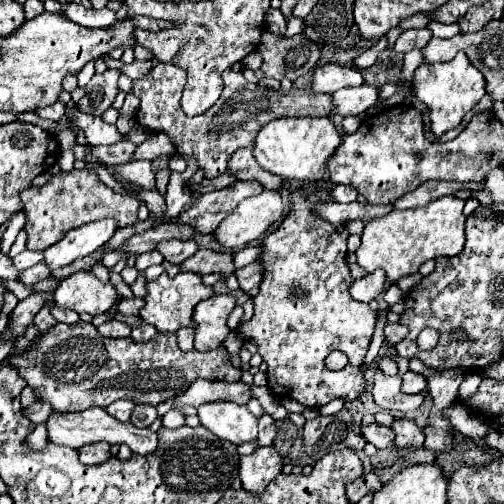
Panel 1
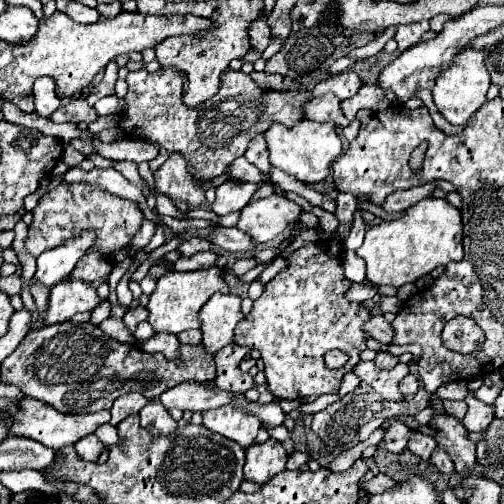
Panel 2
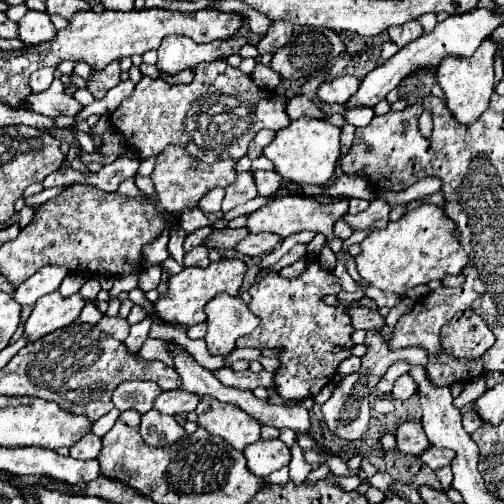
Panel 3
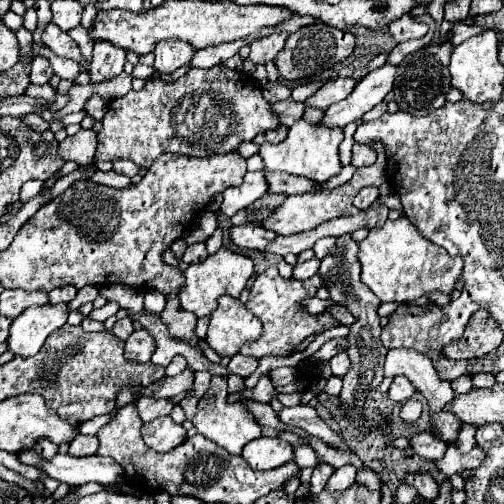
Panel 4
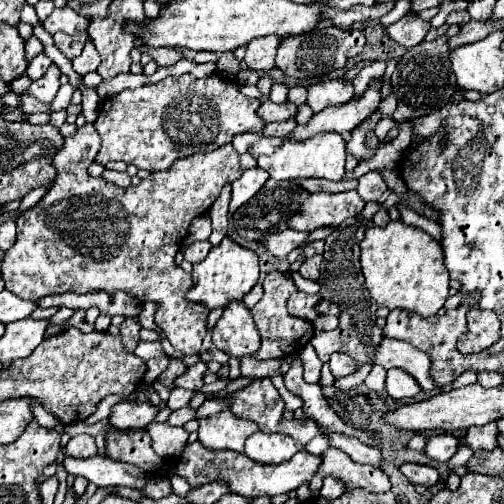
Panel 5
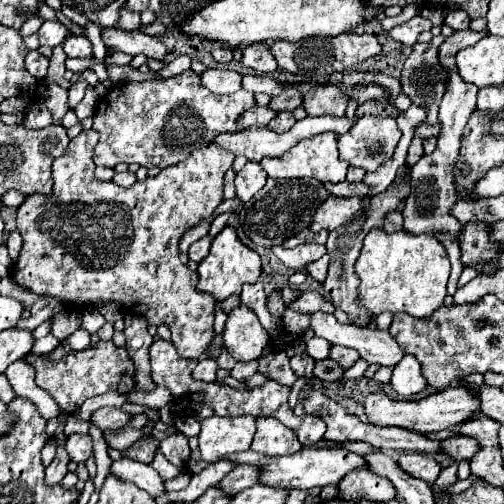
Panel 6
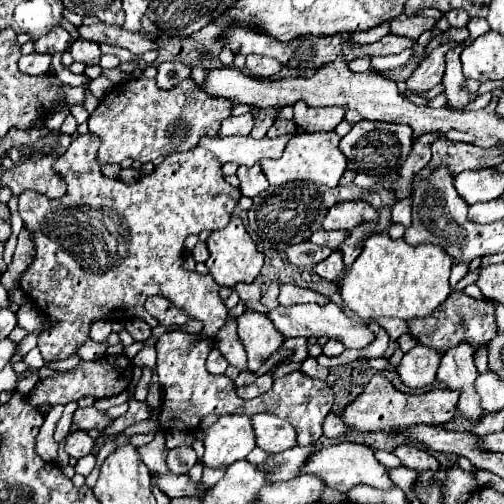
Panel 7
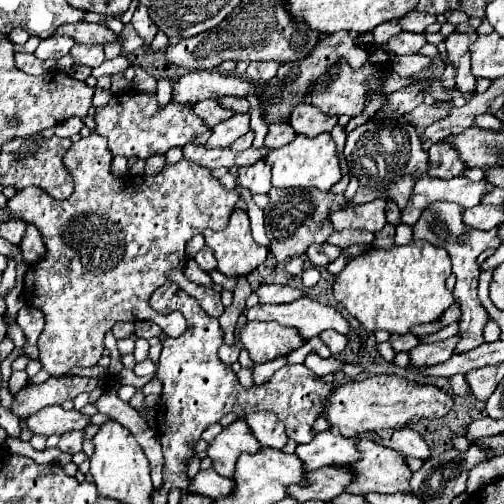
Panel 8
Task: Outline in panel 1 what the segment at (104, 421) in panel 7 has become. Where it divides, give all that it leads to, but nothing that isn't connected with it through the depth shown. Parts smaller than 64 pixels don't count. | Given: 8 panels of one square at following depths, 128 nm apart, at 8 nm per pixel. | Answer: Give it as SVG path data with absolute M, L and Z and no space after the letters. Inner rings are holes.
M194 380L188 390L182 394L176 394L162 404L156 406L158 418L162 418L168 410L178 408L178 406L202 406L208 402L236 402L236 404L246 404L250 398L250 386L244 382L224 382L224 380Z

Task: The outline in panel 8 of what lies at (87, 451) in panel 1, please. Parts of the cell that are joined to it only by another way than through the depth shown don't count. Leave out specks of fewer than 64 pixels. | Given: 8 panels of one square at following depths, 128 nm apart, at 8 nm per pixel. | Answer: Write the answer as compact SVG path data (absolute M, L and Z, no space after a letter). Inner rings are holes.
M72 430L72 432L60 436L58 448L60 448L62 452L76 454L76 452L82 450L82 440L84 440L84 432L82 432L82 430Z

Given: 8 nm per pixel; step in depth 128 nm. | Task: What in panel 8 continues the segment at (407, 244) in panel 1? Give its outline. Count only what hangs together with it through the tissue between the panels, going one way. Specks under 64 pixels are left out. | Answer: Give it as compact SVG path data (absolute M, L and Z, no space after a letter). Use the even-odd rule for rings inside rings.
M414 240L406 246L394 246L390 250L374 248L364 256L356 256L336 276L332 290L336 302L368 332L386 330L390 334L410 334L414 326L438 320L444 310L454 304L454 296L446 288L450 274L452 264L444 248L428 240Z

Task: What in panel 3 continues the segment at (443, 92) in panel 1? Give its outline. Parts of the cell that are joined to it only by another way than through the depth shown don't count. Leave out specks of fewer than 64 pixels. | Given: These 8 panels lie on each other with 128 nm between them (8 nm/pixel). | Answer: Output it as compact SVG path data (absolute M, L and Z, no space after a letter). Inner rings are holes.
M486 38L472 56L468 58L448 56L448 60L442 60L442 64L438 66L436 78L446 94L446 104L450 112L456 116L456 120L460 120L462 124L470 124L478 120L480 114L490 104L490 98L494 94L494 68L492 68L494 52L496 52L496 42Z

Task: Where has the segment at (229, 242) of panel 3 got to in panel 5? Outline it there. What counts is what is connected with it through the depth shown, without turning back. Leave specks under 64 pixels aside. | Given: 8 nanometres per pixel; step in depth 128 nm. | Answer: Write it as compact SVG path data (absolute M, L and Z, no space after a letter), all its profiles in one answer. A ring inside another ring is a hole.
M284 230L284 232L278 232L278 234L272 234L272 236L266 236L262 240L262 244L274 254L274 256L288 256L294 248L298 248L300 244L304 244L308 240L310 234L306 232L298 232L298 230Z

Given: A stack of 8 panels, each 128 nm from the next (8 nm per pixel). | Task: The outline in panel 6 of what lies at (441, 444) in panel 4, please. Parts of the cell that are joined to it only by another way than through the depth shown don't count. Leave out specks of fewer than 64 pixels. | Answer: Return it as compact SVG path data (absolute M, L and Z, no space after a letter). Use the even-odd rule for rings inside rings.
M452 436L444 440L444 452L456 460L470 460L476 452L480 452L480 442L470 436Z

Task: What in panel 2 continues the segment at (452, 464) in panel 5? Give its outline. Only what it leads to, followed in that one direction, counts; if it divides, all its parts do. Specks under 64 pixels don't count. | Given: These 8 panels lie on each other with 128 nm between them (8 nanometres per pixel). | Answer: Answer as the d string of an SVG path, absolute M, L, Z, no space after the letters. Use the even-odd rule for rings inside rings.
M472 394L466 396L466 404L468 404L468 412L464 416L464 426L468 432L482 432L494 418L494 408L476 400Z

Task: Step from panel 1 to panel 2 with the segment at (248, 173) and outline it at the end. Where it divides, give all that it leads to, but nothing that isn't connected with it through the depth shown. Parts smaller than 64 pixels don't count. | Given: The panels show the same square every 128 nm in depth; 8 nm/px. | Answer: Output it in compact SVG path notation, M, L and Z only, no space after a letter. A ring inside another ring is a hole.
M260 134L252 140L252 144L248 146L248 152L244 156L250 164L254 164L258 170L262 170L266 174L266 182L270 182L270 176L268 176L270 162L268 162L268 150L266 150L266 144L264 144L264 134ZM286 192L286 196L292 200L292 202L296 202L296 204L300 204L302 208L304 208L305 212L313 213L319 219L319 226L322 230L328 233L334 233L338 227L338 220L334 216L334 214L329 213L322 208L312 206L308 200L304 200L302 196L298 196L298 194L292 194L292 192Z

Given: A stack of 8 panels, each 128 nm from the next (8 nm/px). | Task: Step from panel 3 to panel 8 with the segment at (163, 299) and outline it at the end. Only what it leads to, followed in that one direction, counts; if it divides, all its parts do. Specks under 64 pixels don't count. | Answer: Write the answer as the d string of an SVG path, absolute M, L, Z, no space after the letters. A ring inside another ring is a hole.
M234 210L230 216L230 224L220 230L208 230L210 236L206 238L206 246L212 248L218 270L226 276L244 276L258 268L268 254L268 248L256 244L250 234L250 218L244 210Z

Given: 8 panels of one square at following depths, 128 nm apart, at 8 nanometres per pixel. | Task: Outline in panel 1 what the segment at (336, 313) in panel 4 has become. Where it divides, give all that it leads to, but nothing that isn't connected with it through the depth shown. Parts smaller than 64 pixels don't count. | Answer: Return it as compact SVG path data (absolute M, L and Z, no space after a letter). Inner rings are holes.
M386 324L384 326L384 336L386 336L386 342L390 342L390 344L404 340L406 334L408 334L408 328L404 328L402 324Z

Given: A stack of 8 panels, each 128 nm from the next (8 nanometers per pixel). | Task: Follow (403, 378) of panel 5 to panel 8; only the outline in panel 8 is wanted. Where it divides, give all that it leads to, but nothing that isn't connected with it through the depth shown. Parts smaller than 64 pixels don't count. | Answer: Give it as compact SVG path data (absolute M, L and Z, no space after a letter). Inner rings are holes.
M452 336L442 342L420 344L412 348L410 350L412 366L430 366L430 364L440 364L440 360L448 360L454 354L454 348L458 342L460 342L460 336Z

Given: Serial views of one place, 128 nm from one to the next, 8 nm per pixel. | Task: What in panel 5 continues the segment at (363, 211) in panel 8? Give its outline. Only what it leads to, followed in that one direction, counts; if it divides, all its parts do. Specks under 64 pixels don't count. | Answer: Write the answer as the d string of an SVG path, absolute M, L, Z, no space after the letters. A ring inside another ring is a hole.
M356 190L342 194L312 194L300 214L290 220L290 228L300 232L312 232L324 226L340 226L346 218L358 216L364 208L364 200Z

